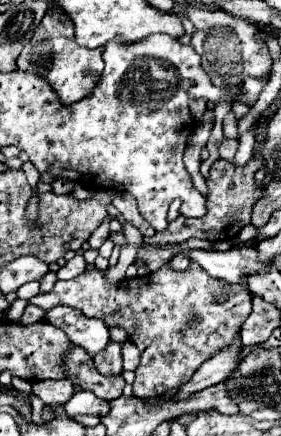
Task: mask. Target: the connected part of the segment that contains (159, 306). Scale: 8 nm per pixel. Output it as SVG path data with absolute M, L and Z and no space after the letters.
M191 262L185 272L161 266L143 278L137 276L121 280L119 284L111 284L97 268L85 270L73 280L57 280L51 292L33 296L29 304L43 310L65 304L79 308L89 318L103 320L107 328L121 326L127 338L141 350L133 396L149 398L181 388L205 360L219 354L235 340L251 314L251 292L239 284L211 278L203 268Z

